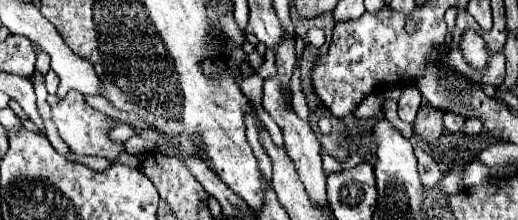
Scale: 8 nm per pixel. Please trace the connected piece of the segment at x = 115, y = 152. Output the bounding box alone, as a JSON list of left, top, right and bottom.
[54,92,124,162]

